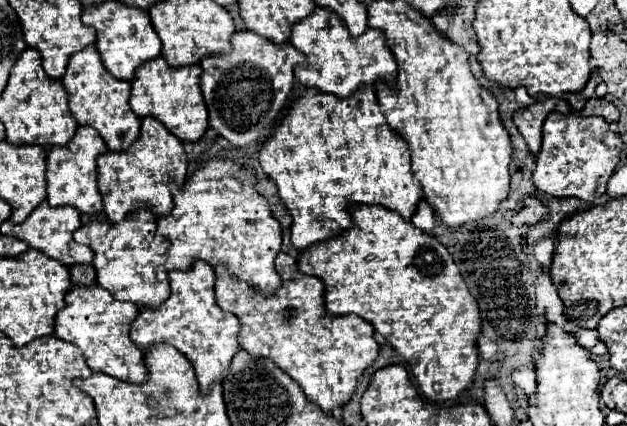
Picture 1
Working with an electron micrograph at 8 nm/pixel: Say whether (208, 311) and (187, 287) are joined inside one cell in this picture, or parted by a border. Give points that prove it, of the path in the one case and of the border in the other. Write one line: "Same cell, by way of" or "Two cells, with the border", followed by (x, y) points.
Same cell, by way of (198, 307)

